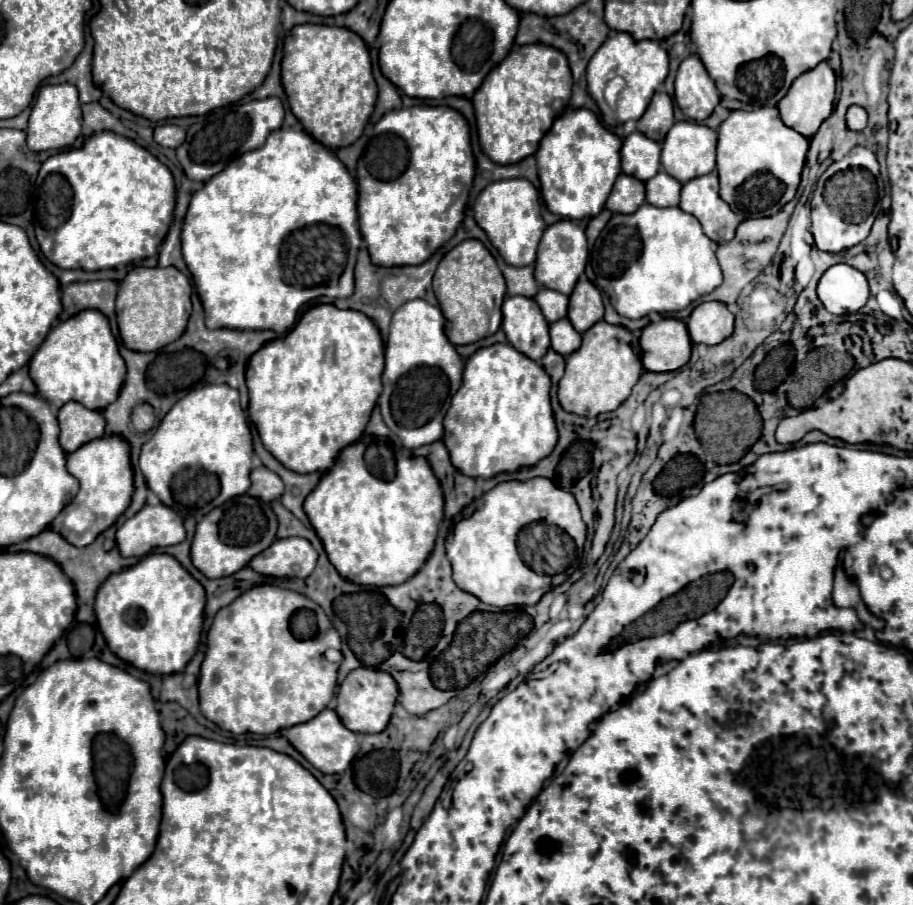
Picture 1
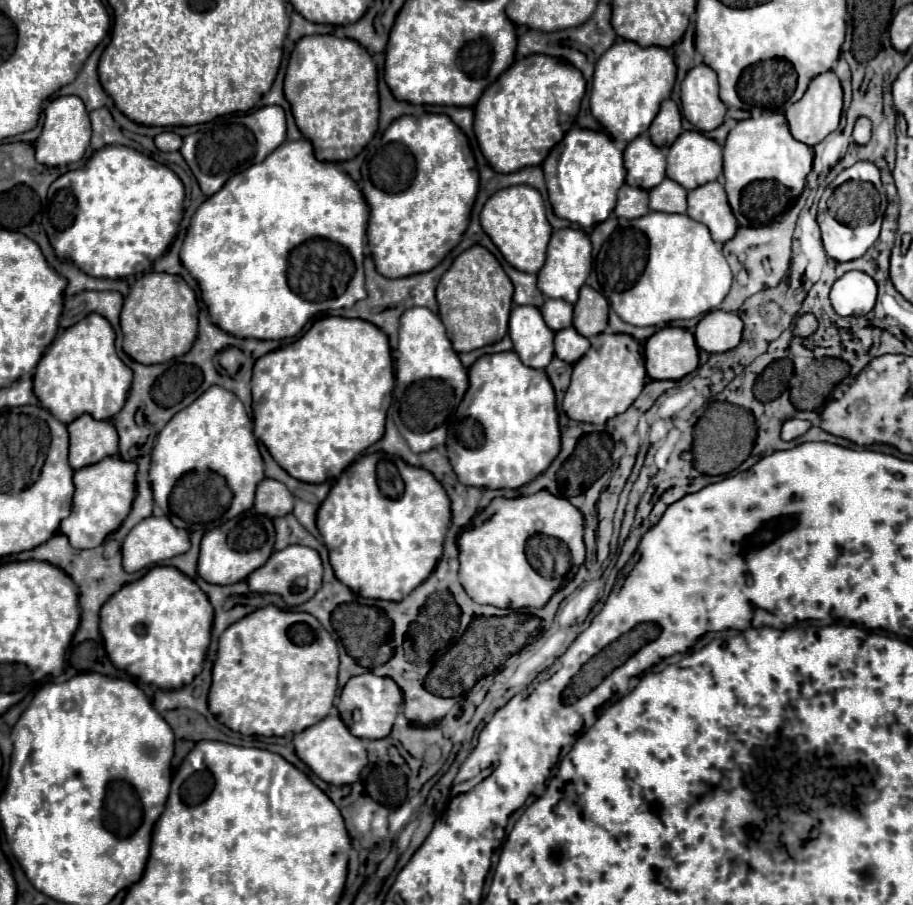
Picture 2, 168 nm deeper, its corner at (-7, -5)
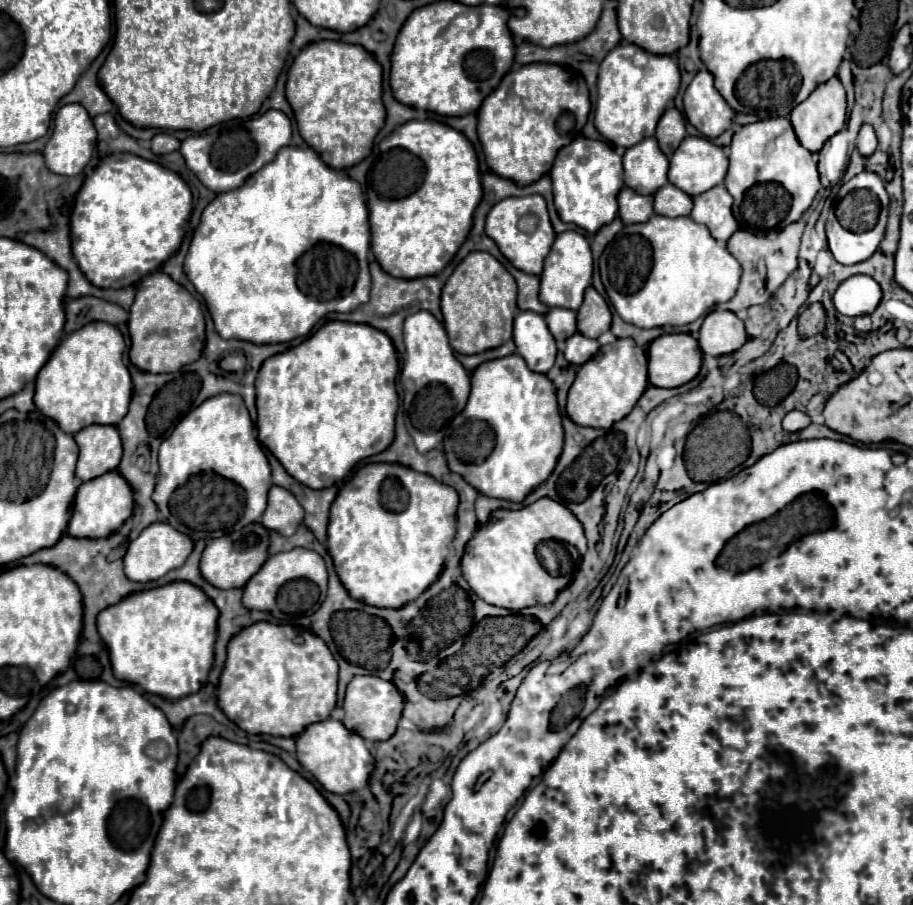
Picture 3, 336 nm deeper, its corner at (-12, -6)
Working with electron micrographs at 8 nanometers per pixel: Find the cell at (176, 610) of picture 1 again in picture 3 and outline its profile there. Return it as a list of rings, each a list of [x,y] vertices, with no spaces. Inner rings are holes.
[[[170,582],[152,590],[128,594],[98,614],[98,632],[110,652],[118,680],[138,684],[168,700],[200,690],[214,662],[216,622],[220,610],[208,596],[188,582]]]

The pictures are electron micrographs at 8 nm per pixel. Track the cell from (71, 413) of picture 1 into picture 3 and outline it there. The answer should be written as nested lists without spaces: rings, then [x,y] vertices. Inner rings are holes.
[[[90,424],[74,434],[74,440],[80,448],[76,476],[82,482],[118,468],[122,458],[122,442],[116,426]]]

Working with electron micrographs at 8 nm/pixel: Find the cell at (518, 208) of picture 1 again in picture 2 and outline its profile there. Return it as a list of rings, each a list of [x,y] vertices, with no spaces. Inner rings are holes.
[[[515,185],[491,195],[481,211],[481,227],[515,269],[537,273],[543,267],[551,225],[547,223],[543,199],[537,189],[529,185]]]

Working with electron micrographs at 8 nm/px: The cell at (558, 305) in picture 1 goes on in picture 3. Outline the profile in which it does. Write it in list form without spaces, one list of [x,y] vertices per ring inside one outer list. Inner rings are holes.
[[[550,308],[546,314],[546,324],[556,342],[562,346],[562,342],[576,332],[576,312],[568,308]]]

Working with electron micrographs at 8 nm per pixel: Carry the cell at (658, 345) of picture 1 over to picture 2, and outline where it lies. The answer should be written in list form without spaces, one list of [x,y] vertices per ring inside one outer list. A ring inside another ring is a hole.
[[[665,327],[645,343],[645,367],[649,379],[679,381],[699,365],[695,337],[687,329]]]

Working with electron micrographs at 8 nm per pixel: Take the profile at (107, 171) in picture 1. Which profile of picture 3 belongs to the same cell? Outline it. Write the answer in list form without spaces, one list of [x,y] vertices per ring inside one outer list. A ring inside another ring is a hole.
[[[128,152],[106,156],[76,192],[70,208],[70,240],[74,258],[98,288],[122,288],[134,284],[138,276],[156,272],[178,248],[184,236],[184,226],[192,212],[192,192],[188,184],[172,170]]]

